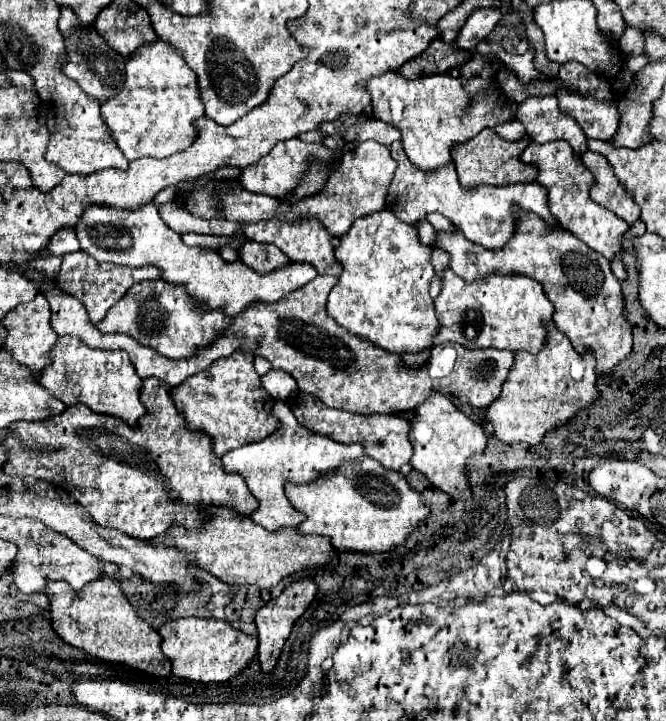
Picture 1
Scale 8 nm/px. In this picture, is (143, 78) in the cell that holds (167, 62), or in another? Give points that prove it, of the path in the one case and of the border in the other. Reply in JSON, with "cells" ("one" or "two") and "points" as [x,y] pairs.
{"cells":"one","points":[[144,71]]}

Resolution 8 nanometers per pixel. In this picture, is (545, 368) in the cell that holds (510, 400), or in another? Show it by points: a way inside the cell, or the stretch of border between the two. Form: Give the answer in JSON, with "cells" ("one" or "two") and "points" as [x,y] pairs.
{"cells":"one","points":[[531,393]]}

